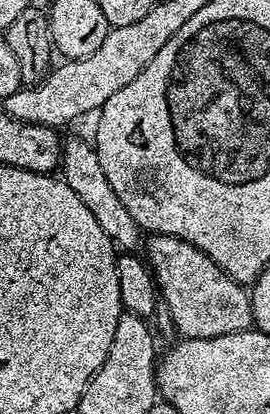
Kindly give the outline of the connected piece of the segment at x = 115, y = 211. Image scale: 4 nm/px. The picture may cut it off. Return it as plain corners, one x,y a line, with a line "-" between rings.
66,137
62,145
62,164
60,166
62,179
80,196
84,205
88,207
92,215
96,216
100,227
116,245
119,245
125,252
139,254
146,247
144,231
136,223
127,207
120,201
120,197
112,190
108,183
108,177
100,166
100,159
97,149
86,138

